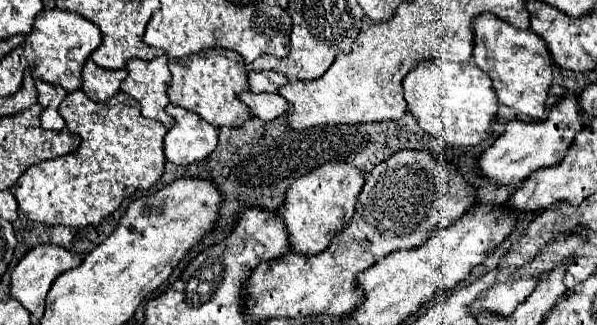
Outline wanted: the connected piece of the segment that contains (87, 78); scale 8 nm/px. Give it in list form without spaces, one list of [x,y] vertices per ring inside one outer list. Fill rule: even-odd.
[[[87,61],[83,67],[83,87],[81,89],[89,95],[89,99],[97,103],[105,103],[121,91],[119,87],[125,77],[127,77],[125,69],[109,71],[109,69],[95,65],[93,61]]]

